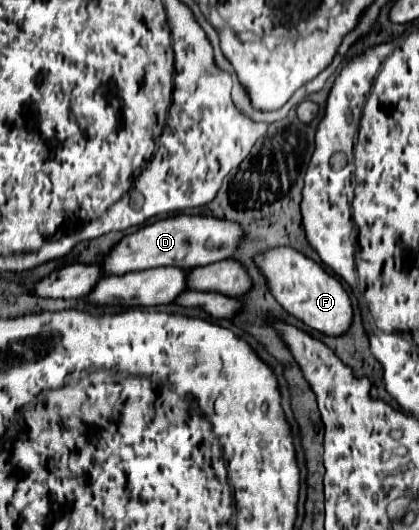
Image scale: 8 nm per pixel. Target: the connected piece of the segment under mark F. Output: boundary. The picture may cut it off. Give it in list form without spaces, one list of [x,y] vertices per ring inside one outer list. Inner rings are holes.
[[[277,247],[263,255],[257,255],[255,261],[267,277],[273,297],[281,303],[281,307],[287,313],[303,321],[307,327],[329,337],[345,335],[351,329],[353,305],[347,291],[333,275],[325,273],[323,267],[317,265],[313,259],[307,259],[291,247]]]

